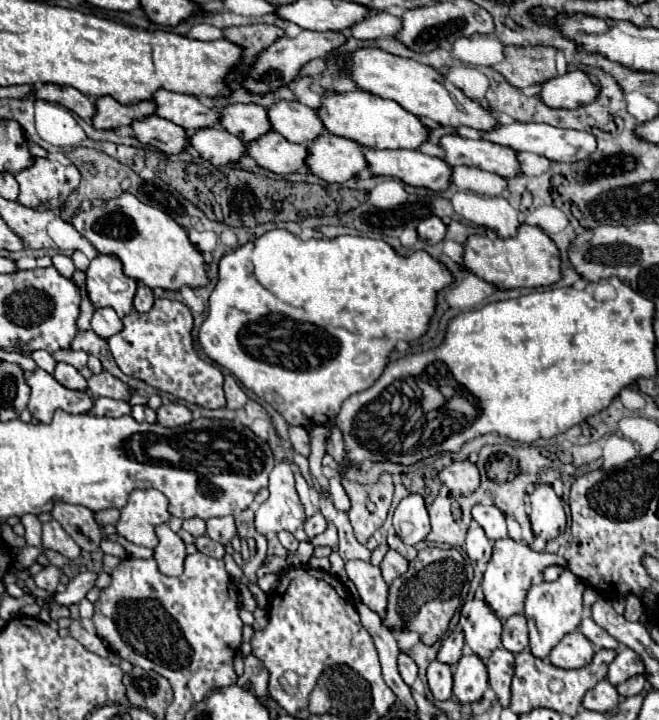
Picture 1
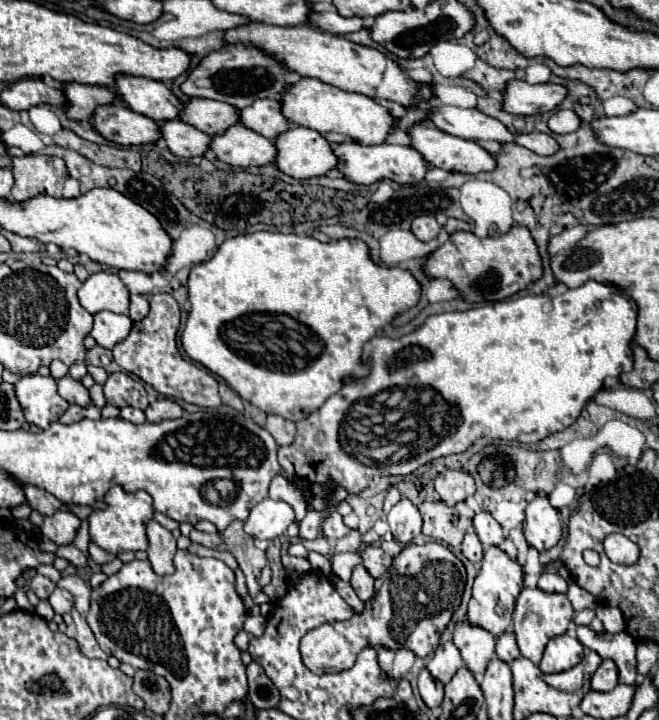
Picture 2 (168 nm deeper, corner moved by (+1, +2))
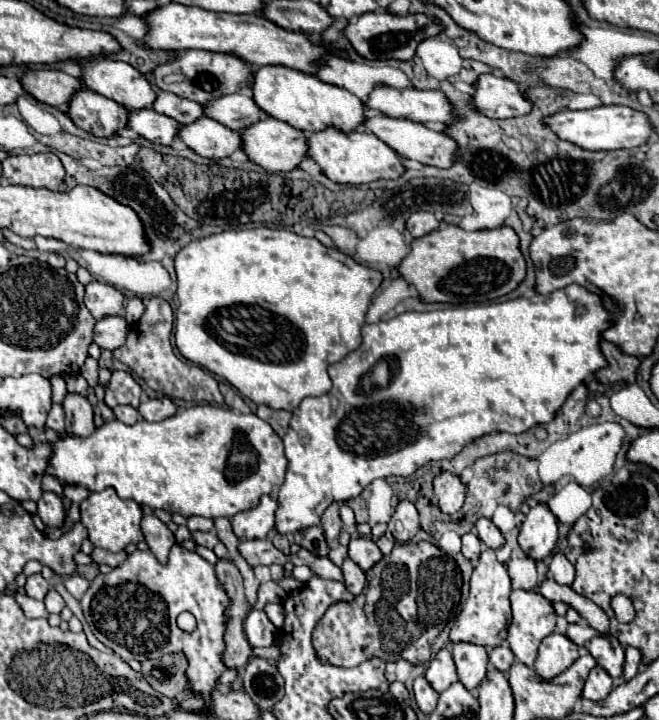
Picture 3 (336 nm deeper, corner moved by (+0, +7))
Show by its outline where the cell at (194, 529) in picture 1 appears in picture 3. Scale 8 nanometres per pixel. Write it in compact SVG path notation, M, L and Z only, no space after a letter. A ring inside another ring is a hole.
M194 531L194 533L192 533L192 539L194 539L198 545L208 547L208 549L214 549L214 545L220 541L214 531L208 531L208 533L204 533L204 531Z

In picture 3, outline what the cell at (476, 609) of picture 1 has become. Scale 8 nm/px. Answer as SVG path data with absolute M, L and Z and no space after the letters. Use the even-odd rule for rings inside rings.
M458 641L452 645L452 657L458 669L458 677L466 689L474 691L486 677L488 669L488 649L482 645Z

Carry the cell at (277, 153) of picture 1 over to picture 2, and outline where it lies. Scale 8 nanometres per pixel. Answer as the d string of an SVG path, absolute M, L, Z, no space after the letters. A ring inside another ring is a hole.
M243 124L229 126L223 134L215 134L209 146L215 156L231 166L263 166L275 162L275 144L245 128Z

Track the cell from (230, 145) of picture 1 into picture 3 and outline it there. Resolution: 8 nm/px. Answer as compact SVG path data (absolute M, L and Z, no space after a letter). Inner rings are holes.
M140 109L140 111L130 111L128 127L152 143L172 145L172 141L178 139L178 131L182 125L176 119L162 115L154 109Z

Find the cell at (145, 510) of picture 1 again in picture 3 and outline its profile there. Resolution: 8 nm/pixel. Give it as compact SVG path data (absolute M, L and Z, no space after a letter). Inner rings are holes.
M104 489L98 493L90 493L80 503L82 523L88 529L88 539L94 543L94 547L102 547L106 551L118 553L130 543L140 543L144 539L140 531L142 521L142 505L138 505L134 499L120 499L114 489Z

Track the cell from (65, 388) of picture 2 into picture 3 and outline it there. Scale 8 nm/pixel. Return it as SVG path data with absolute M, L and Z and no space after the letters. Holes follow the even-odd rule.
M66 393L62 405L66 411L66 433L88 433L88 429L92 429L94 407L86 395Z

